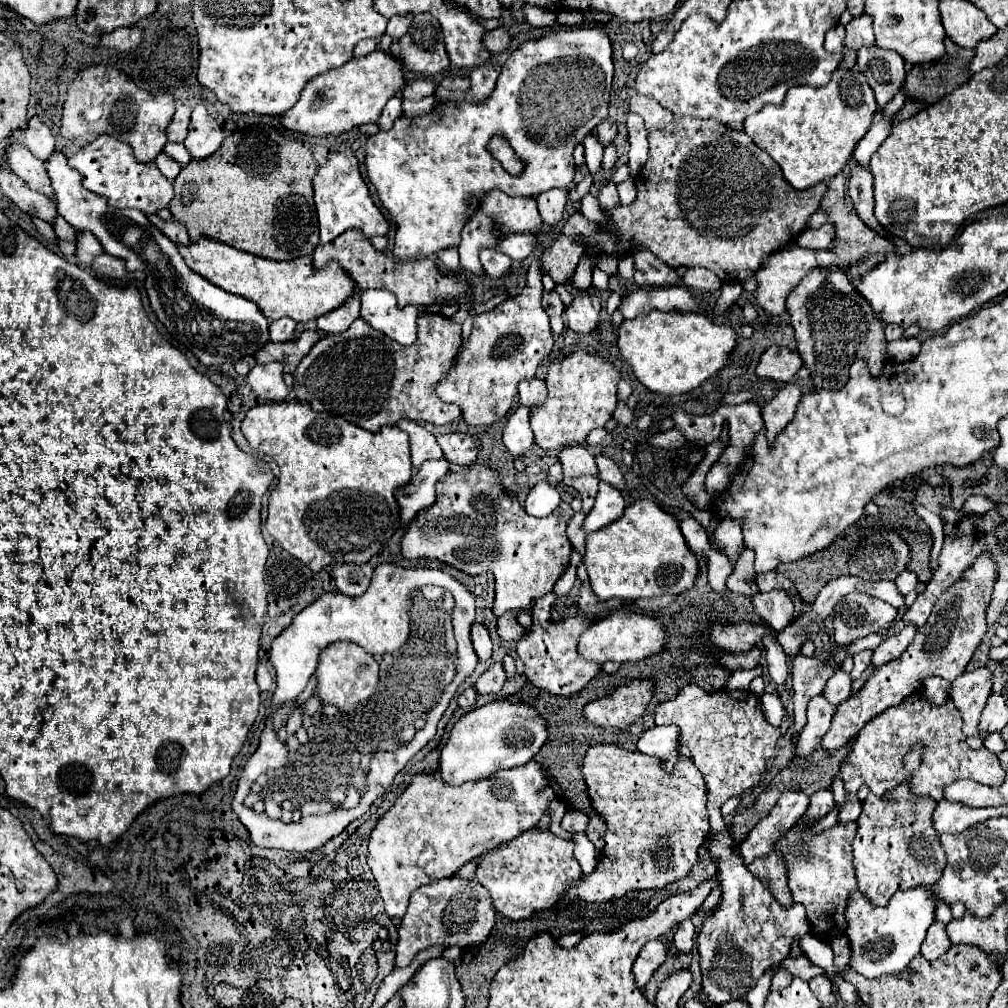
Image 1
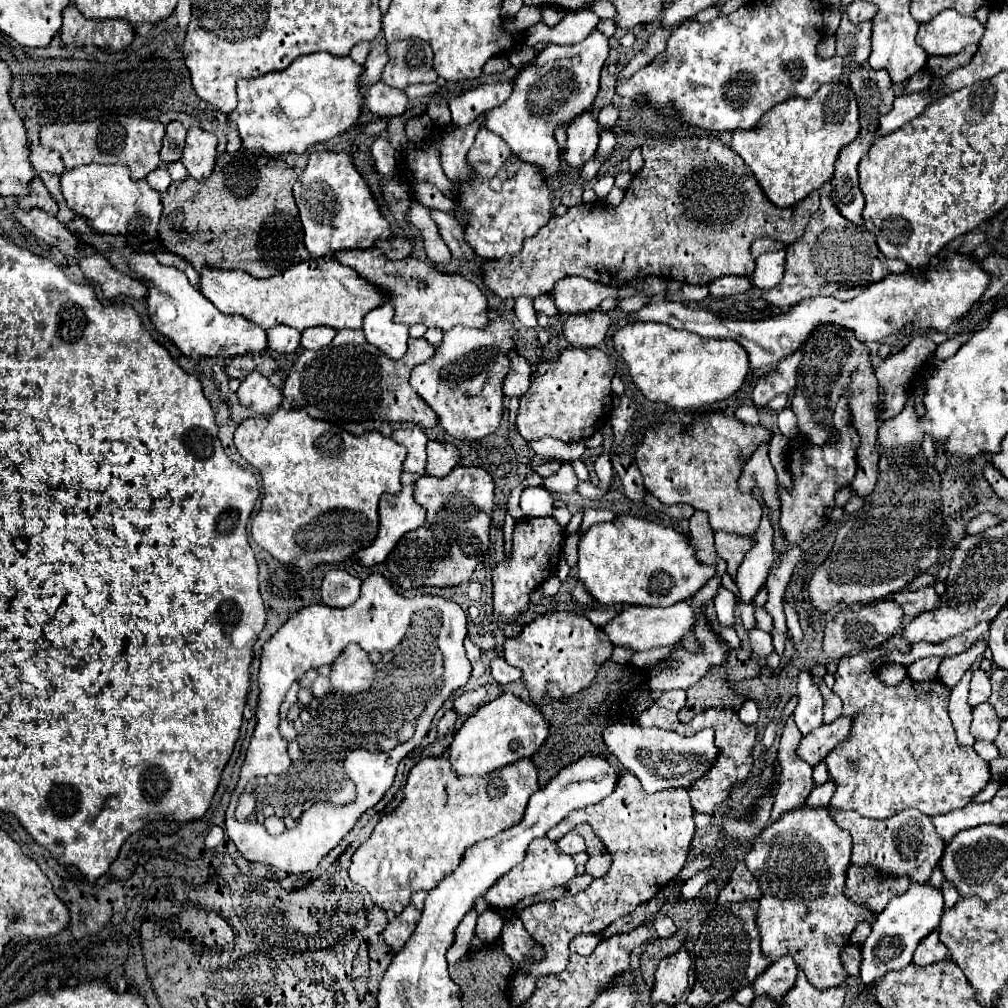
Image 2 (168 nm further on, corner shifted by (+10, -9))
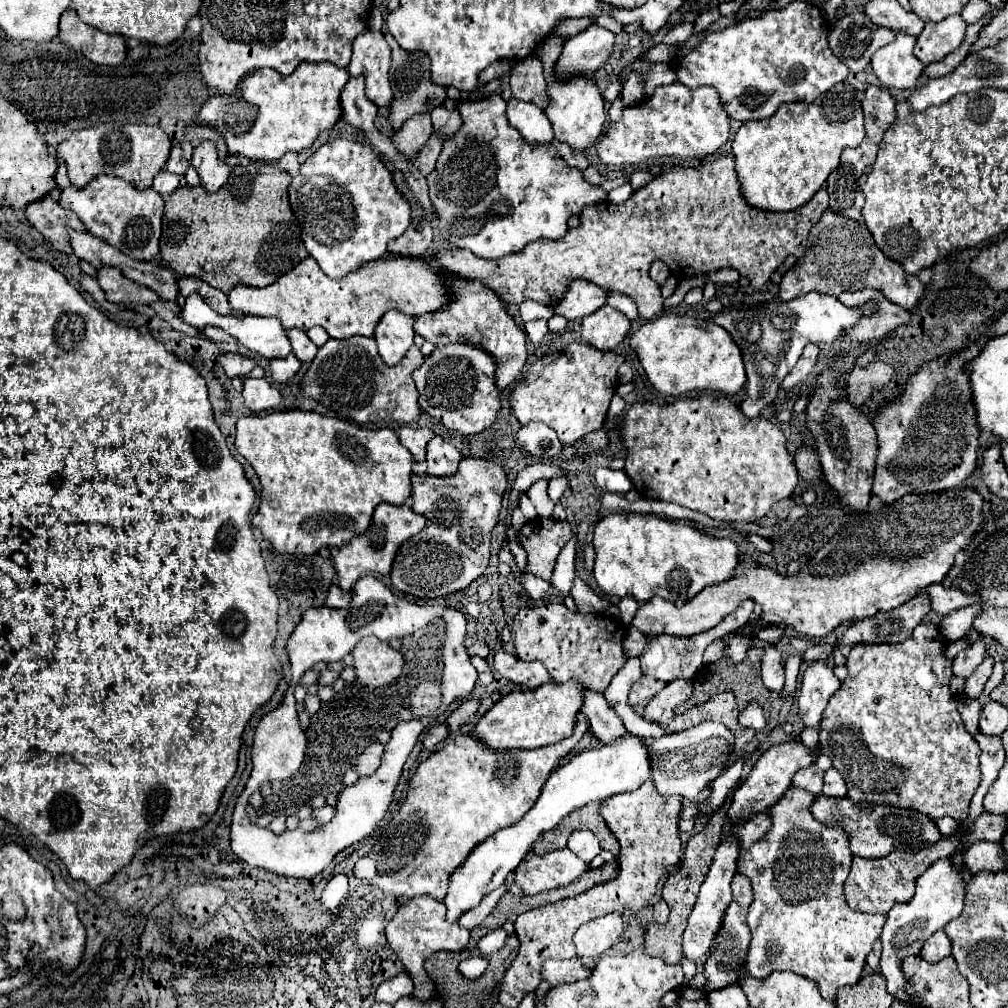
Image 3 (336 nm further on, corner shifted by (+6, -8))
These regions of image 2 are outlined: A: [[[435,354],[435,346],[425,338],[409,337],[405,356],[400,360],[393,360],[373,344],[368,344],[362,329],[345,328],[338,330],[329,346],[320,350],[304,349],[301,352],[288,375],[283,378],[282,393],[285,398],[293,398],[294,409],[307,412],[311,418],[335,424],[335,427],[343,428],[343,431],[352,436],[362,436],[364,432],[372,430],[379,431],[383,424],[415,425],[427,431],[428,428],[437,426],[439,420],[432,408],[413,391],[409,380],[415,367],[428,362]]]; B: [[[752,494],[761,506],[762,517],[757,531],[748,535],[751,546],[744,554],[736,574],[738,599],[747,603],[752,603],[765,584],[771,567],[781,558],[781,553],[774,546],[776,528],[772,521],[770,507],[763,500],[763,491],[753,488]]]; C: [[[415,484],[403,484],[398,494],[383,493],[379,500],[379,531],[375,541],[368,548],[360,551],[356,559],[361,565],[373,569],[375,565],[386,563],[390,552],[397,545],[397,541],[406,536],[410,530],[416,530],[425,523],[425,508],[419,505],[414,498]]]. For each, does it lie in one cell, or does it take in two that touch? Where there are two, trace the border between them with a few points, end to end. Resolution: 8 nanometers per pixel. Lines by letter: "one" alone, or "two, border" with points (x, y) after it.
A: one
B: one
C: one

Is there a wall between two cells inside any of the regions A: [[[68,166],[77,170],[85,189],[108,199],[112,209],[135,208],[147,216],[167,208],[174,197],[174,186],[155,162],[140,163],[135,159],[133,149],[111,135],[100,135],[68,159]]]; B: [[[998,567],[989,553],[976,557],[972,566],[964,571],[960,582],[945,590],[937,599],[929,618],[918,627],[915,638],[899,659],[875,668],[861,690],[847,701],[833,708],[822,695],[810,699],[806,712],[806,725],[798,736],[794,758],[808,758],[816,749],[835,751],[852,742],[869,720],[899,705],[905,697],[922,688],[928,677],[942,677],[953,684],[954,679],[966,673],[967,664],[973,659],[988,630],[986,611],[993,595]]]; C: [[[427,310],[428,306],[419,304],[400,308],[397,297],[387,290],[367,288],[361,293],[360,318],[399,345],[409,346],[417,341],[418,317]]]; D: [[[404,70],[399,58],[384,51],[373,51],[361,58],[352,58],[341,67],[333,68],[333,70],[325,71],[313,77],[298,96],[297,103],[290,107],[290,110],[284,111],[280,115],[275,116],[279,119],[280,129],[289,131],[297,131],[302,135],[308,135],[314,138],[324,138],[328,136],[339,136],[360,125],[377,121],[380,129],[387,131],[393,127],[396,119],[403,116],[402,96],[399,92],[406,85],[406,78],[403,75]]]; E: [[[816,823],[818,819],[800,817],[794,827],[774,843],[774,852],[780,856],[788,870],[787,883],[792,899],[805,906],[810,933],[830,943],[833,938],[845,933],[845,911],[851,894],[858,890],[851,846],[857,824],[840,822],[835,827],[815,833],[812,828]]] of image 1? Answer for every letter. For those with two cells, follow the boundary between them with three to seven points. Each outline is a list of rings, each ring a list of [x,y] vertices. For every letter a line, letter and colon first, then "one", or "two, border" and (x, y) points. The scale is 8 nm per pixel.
A: one
B: two, border (836, 708), (832, 714), (830, 726), (821, 737), (821, 747)
C: one
D: two, border (398, 95), (394, 95), (384, 105), (378, 116), (378, 121)
E: one

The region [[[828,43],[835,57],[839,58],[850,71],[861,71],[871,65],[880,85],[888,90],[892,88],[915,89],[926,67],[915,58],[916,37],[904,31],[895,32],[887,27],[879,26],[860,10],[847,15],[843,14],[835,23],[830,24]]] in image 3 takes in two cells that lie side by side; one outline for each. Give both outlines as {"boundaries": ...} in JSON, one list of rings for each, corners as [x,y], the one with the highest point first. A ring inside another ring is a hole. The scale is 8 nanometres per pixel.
{"boundaries":[[[[864,11],[841,16],[830,24],[828,43],[835,57],[850,71],[861,71],[870,65],[880,47],[896,39],[896,32],[871,21]]],[[[896,32],[895,41],[880,47],[873,54],[870,65],[882,87],[888,90],[913,90],[917,87],[926,66],[915,58],[915,44],[916,37],[913,35]]]]}

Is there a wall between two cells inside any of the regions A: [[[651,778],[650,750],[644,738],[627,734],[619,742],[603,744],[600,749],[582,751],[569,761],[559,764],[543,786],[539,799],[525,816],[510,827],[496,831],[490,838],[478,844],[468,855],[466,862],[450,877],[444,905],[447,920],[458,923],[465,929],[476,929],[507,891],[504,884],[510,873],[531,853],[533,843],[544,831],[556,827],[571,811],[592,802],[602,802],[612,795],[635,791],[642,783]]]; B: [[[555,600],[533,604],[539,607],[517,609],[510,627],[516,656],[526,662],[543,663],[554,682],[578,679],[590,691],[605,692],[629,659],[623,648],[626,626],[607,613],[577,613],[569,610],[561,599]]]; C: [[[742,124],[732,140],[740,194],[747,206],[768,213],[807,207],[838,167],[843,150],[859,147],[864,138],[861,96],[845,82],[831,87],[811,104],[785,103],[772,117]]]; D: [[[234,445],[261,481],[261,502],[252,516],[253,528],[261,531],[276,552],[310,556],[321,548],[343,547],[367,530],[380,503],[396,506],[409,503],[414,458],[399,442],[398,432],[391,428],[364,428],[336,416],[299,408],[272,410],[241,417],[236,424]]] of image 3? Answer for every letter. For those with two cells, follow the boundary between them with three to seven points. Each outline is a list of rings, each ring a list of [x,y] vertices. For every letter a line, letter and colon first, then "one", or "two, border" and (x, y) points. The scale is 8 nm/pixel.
A: two, border (503, 884), (494, 888), (475, 906), (469, 908), (456, 922)
B: one
C: one
D: one

